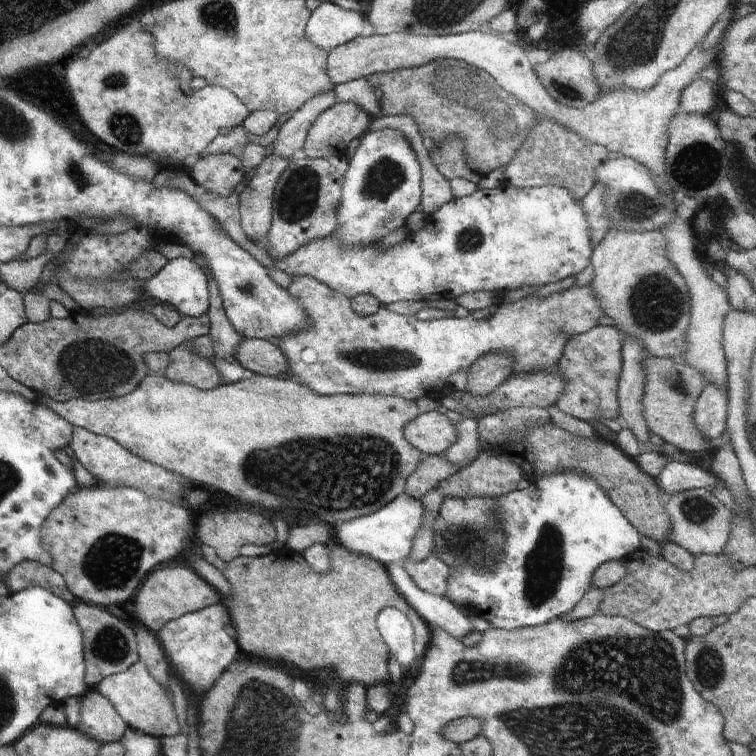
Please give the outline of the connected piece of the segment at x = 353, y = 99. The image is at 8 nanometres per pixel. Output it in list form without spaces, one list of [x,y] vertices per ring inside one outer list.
[[[367,78],[352,80],[348,83],[336,85],[333,89],[336,103],[351,103],[370,118],[383,116],[378,100],[375,98],[375,90],[369,86]]]

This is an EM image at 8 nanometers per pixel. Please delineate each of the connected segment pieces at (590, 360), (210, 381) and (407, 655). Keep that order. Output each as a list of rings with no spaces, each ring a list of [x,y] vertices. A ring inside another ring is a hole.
[[[597,325],[573,335],[564,344],[557,368],[566,384],[555,403],[563,414],[582,421],[598,418],[620,420],[616,396],[621,374],[621,340],[622,334],[615,327]]]
[[[184,342],[169,353],[169,366],[162,375],[171,382],[191,385],[197,390],[216,389],[221,385],[220,374],[211,360],[202,359],[191,350],[191,342]]]
[[[396,608],[382,610],[376,620],[379,634],[394,656],[402,672],[408,674],[414,670],[419,658],[415,652],[415,633],[408,618]]]

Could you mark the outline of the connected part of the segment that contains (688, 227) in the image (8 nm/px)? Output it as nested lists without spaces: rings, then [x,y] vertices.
[[[676,215],[660,230],[667,243],[665,256],[685,281],[690,298],[690,319],[681,361],[694,368],[707,383],[728,393],[727,361],[723,350],[723,321],[734,309],[725,290],[712,280],[709,268],[702,265],[691,223],[691,220],[684,220]]]

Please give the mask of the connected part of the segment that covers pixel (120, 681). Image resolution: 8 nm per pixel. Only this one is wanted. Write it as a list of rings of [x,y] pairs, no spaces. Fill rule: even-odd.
[[[139,660],[129,670],[104,678],[93,690],[102,694],[114,706],[128,728],[136,733],[149,735],[160,740],[180,733],[177,714],[170,690],[162,689]]]

